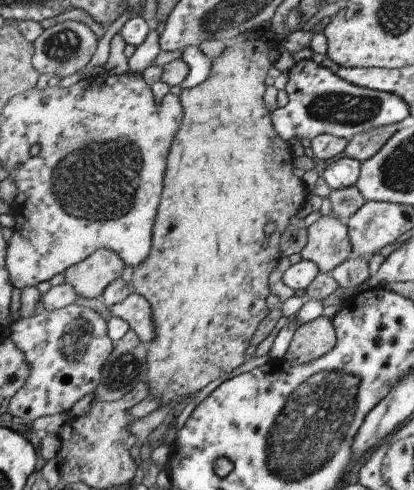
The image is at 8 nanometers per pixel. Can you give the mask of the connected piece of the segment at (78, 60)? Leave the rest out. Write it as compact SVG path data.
M65 20L52 27L43 29L42 33L36 37L33 41L31 64L39 74L46 74L61 79L84 68L84 65L90 61L98 40L83 22Z

